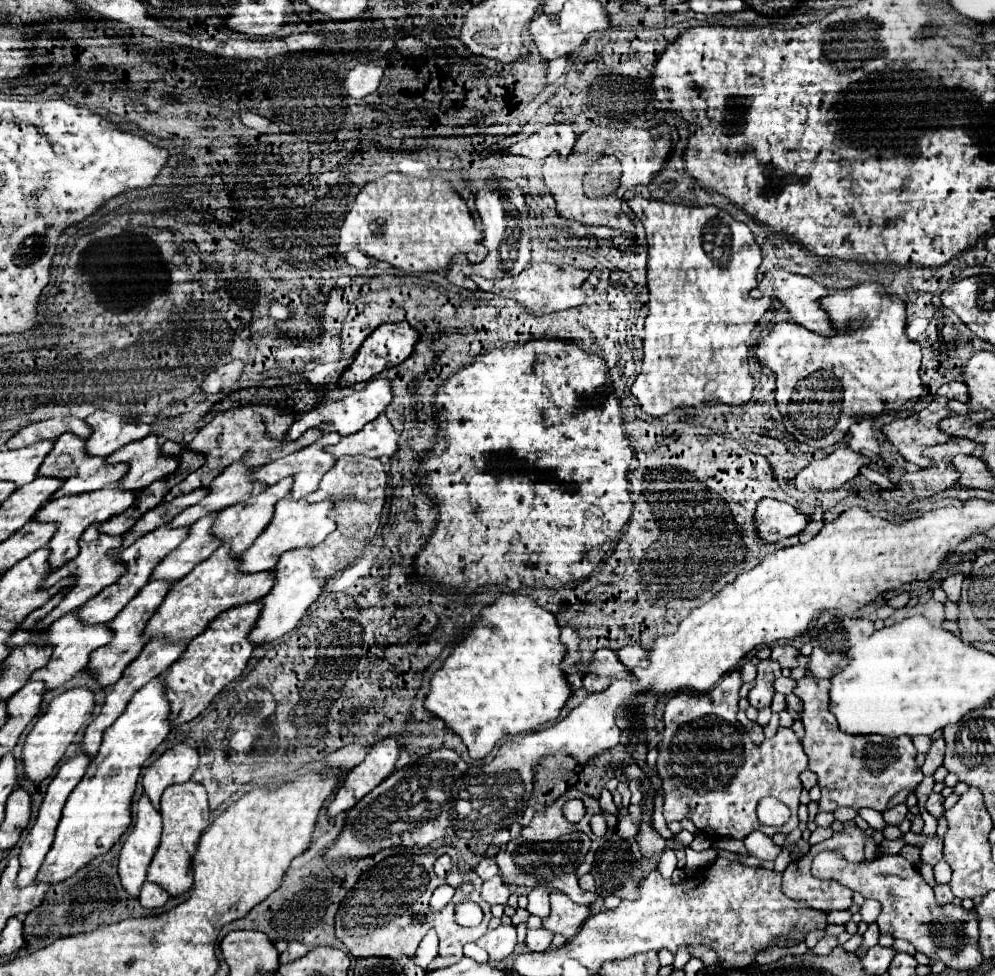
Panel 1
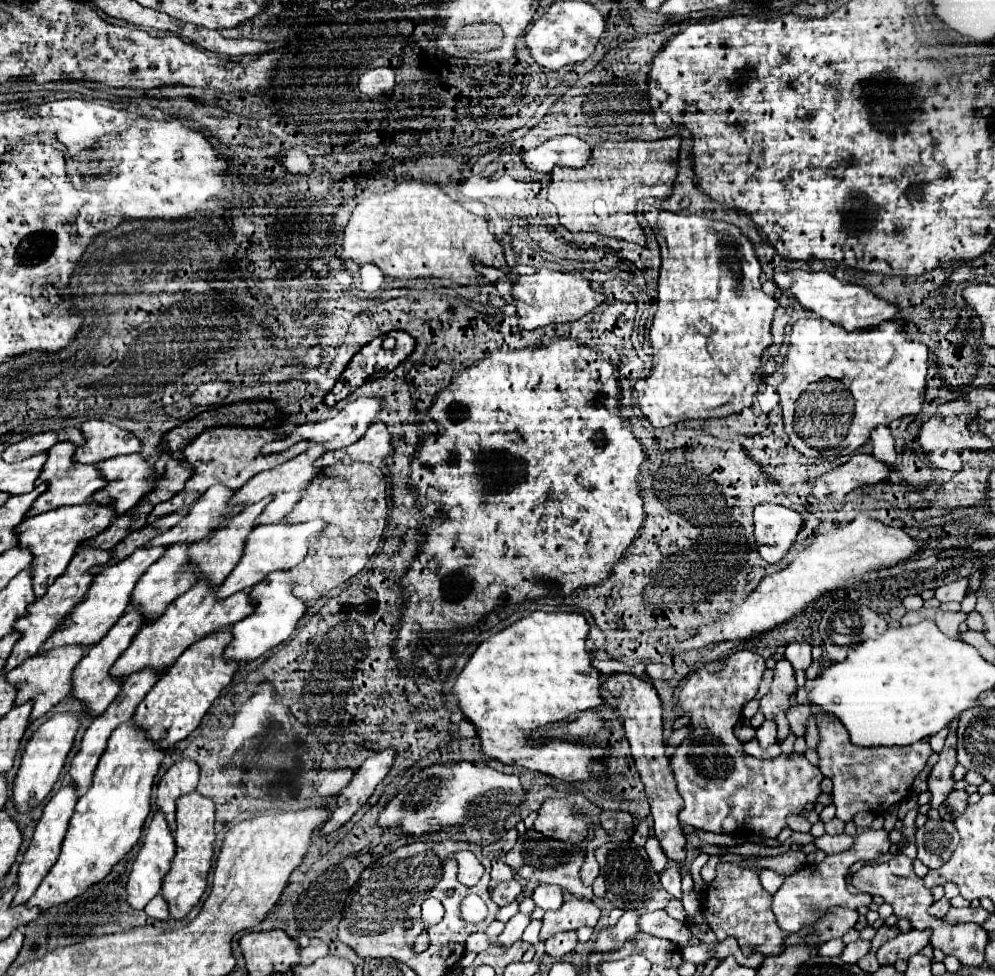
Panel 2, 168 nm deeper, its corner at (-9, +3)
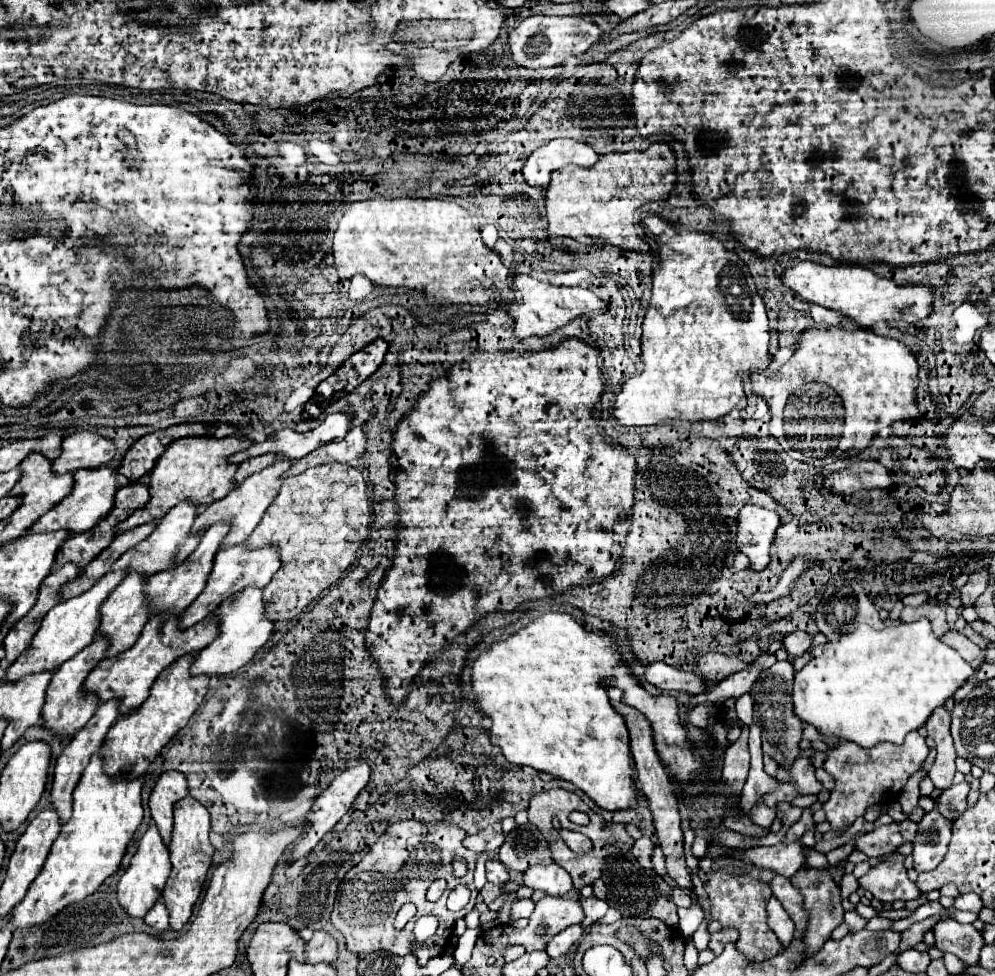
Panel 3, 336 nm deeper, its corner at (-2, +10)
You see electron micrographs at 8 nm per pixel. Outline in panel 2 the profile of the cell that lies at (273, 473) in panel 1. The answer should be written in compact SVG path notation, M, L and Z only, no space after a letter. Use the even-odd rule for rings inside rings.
M310 443L310 447L300 453L298 457L286 461L284 465L278 465L274 469L268 469L268 471L262 471L258 475L254 475L242 489L238 489L234 495L232 495L232 505L252 505L256 501L262 501L264 497L270 497L272 495L272 501L270 505L264 509L264 513L260 513L260 517L256 519L256 525L270 525L270 523L278 523L286 513L290 513L290 509L300 501L300 497L304 495L306 487L310 485L310 481L318 475L318 469L314 467L314 461L324 453L324 447L322 445L314 445Z

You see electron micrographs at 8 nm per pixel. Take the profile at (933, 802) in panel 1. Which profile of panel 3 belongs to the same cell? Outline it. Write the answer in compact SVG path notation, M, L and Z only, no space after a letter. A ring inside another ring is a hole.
M967 782L953 784L951 788L941 792L941 796L935 800L935 806L945 818L955 820L967 808L967 794L969 794L969 784Z

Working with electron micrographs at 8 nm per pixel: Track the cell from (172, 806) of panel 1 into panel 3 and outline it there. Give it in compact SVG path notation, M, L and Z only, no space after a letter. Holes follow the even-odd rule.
M193 796L181 798L173 806L173 814L175 814L175 824L173 824L173 838L169 844L173 870L161 892L161 898L171 914L171 928L181 930L187 924L187 920L191 918L193 904L201 894L207 870L211 866L213 846L209 842L209 812L197 798L193 798Z

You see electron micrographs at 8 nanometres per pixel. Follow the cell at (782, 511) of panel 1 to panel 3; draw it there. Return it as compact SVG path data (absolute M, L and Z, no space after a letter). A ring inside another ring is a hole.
M747 504L741 508L737 518L737 548L747 554L753 570L763 570L771 556L771 546L775 542L775 530L781 526L777 512Z

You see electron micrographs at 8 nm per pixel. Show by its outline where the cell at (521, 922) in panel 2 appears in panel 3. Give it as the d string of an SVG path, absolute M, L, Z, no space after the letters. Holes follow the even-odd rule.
M515 900L513 906L511 906L511 918L509 918L509 924L519 920L519 918L529 918L531 912L533 912L535 904L531 900Z

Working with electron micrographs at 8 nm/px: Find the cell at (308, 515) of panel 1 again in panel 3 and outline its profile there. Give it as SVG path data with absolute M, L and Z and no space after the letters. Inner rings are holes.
M237 544L237 546L231 546L231 548L225 548L225 550L219 550L217 552L217 558L215 558L215 566L213 566L213 572L207 580L207 588L197 596L197 600L183 612L183 620L181 620L181 628L189 628L193 626L195 622L203 620L207 614L211 614L225 598L229 598L229 594L235 594L239 590L243 590L245 586L261 586L265 588L273 574L279 570L281 566L281 558L279 558L279 548L273 546L273 544L267 544L263 548L247 548L247 544Z

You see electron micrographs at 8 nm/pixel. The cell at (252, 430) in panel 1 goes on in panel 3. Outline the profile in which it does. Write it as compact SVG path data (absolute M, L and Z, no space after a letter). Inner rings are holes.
M187 436L187 438L177 438L157 460L155 468L149 474L149 490L151 490L151 500L147 506L135 510L125 522L117 524L117 534L141 526L151 520L163 518L165 512L169 512L177 502L183 502L189 498L191 502L197 502L197 506L203 506L207 502L213 502L217 498L223 498L233 486L239 486L245 476L263 470L265 466L273 464L277 460L277 454L263 454L251 460L245 460L241 464L231 464L229 456L235 452L247 448L253 444L247 438L237 438L237 436L227 436L227 438L207 438L207 436Z

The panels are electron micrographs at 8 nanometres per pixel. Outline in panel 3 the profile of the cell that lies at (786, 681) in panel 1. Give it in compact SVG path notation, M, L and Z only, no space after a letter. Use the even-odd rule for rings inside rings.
M927 618L883 630L865 626L851 634L843 634L837 642L811 648L811 660L795 674L793 706L803 722L813 724L825 736L853 740L861 748L873 748L879 742L903 744L905 734L921 728L933 710L945 706L973 674L975 668L965 662L957 650L933 634Z

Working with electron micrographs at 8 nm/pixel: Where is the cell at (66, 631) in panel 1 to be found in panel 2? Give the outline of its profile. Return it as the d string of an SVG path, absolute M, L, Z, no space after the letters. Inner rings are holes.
M60 647L54 649L46 655L34 655L30 659L26 659L20 667L12 669L6 675L6 681L10 685L16 683L16 701L14 705L22 705L24 701L32 701L32 713L30 713L30 721L40 719L42 715L46 715L54 705L58 705L62 699L68 697L70 687L72 687L72 669L76 667L76 663L84 657L84 647Z

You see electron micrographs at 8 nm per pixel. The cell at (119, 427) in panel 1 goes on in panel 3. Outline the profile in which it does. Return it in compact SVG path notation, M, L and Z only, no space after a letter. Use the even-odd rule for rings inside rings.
M77 430L63 440L63 452L53 460L57 472L73 472L89 466L103 466L115 456L115 442L93 430Z

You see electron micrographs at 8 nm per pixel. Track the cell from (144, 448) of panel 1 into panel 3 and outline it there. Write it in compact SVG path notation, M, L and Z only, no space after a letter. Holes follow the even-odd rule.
M105 464L93 470L75 470L75 486L73 486L73 494L69 494L69 498L65 498L65 502L61 502L61 506L55 506L53 510L49 510L49 514L43 514L43 518L39 518L31 530L73 530L75 534L93 528L97 522L101 522L109 510L113 508L115 502L115 492L117 492L119 484L117 484L117 468Z

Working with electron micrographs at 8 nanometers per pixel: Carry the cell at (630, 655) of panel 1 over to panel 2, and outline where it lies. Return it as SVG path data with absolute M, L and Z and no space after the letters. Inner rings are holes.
M650 663L650 665L646 665L646 673L648 673L650 679L664 679L664 681L668 681L668 679L674 677L676 671L672 667L668 667L668 665L662 665L662 663Z

